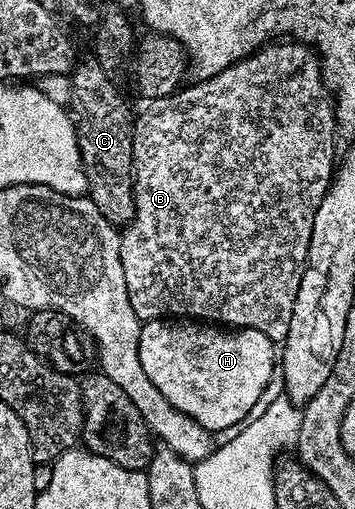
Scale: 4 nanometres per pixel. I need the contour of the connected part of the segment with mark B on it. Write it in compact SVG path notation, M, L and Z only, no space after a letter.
M295 40L273 41L254 51L249 58L218 72L218 76L210 76L195 84L197 86L185 85L165 98L151 99L147 103L148 111L137 113L132 123L132 191L136 194L136 215L123 227L120 236L122 272L126 276L130 304L142 320L187 316L192 320L257 330L273 344L280 344L290 332L290 316L294 316L294 300L298 296L298 284L302 284L304 265L308 259L314 214L318 204L322 204L322 196L328 190L338 162L334 98L324 80L322 63L316 51L311 45Z

